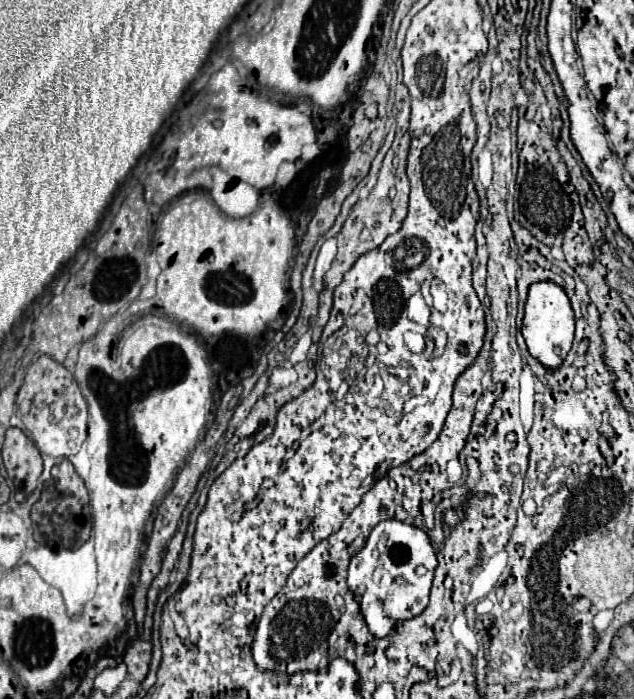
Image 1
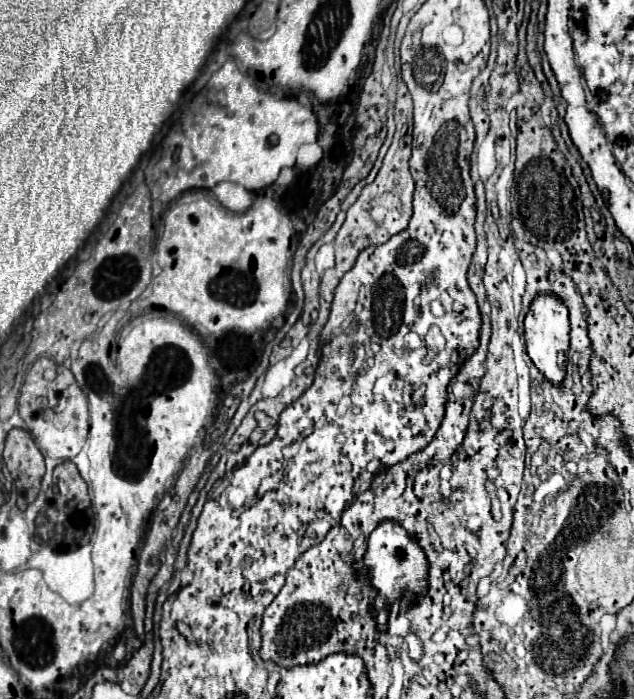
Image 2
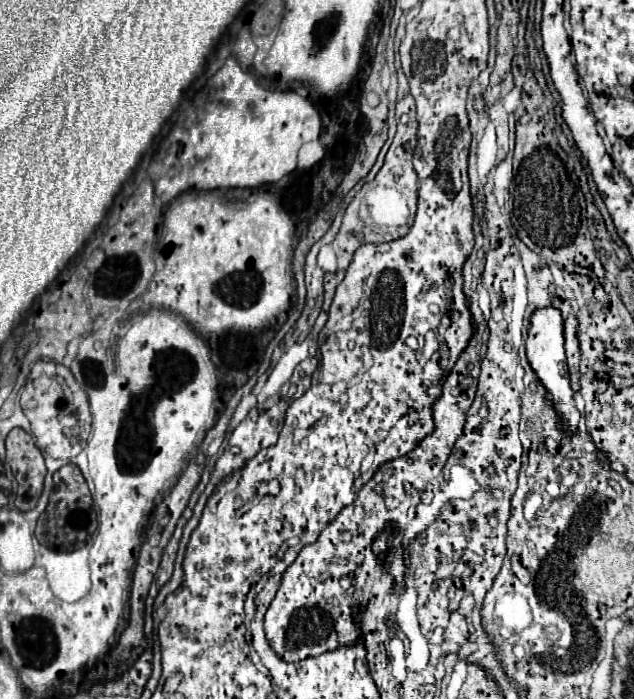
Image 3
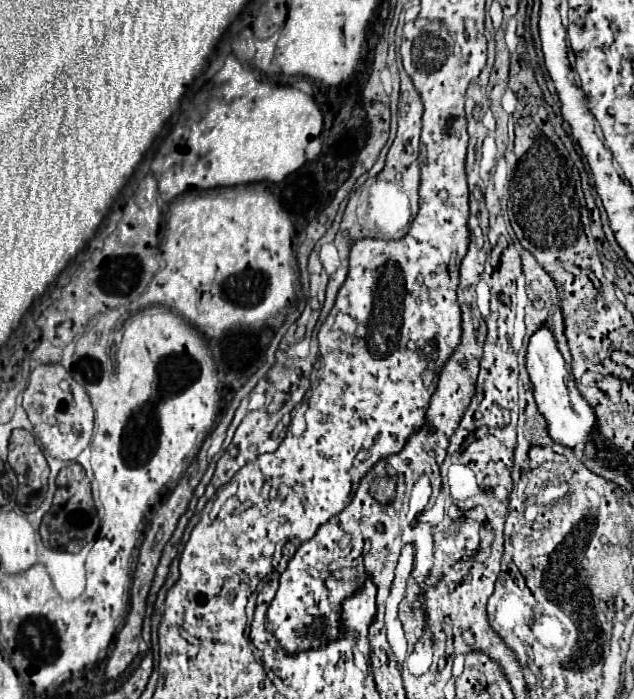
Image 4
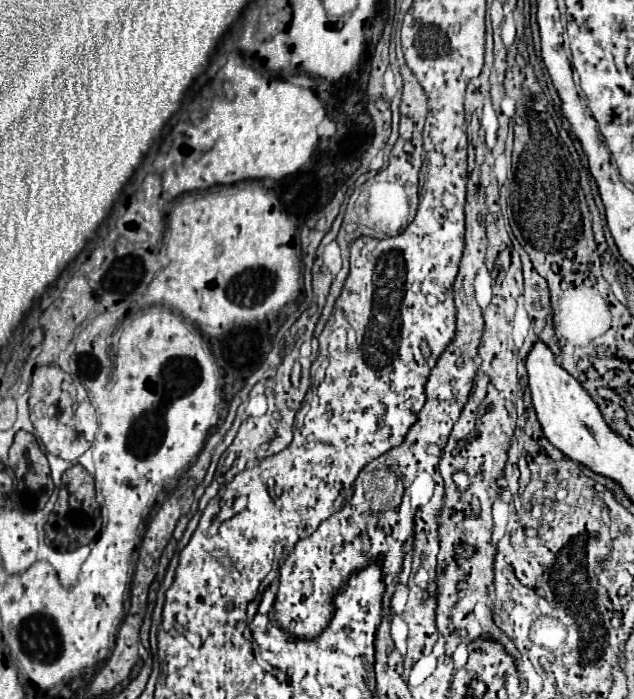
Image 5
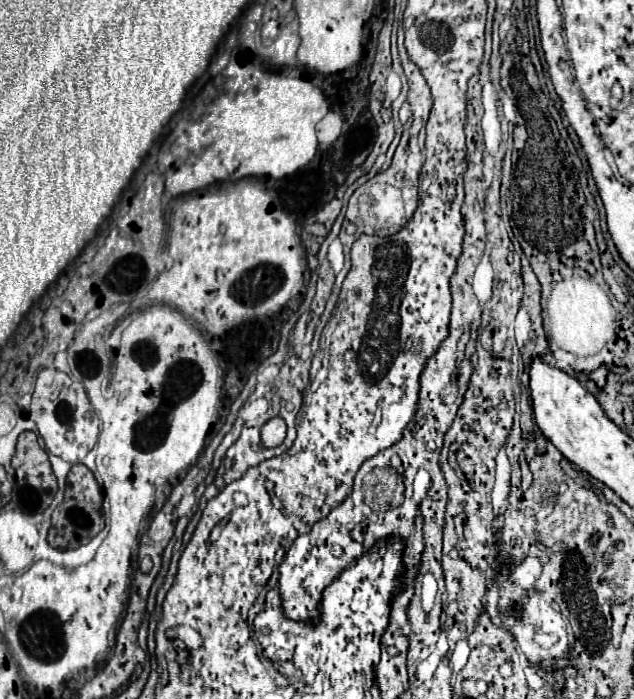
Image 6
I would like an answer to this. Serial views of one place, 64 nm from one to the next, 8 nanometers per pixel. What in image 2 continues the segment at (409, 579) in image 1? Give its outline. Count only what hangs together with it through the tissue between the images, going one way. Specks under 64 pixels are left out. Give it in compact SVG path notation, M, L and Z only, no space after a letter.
M382 522L368 538L368 550L362 562L356 562L354 568L357 573L366 571L367 577L373 586L380 588L380 594L386 598L386 608L376 617L378 630L385 631L388 627L390 611L394 600L402 598L402 594L410 588L414 594L426 592L426 556L420 546L408 538L406 530L396 522Z

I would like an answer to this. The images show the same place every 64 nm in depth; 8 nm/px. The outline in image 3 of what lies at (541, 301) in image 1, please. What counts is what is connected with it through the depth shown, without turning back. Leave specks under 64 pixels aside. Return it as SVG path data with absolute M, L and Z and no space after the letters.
M544 308L540 312L532 314L532 326L528 330L528 338L526 338L526 358L536 374L536 378L542 382L542 386L546 388L546 400L550 402L552 410L558 414L558 422L556 426L566 432L566 434L576 434L582 414L576 408L574 402L574 392L570 388L570 374L568 374L568 366L566 366L566 354L564 354L564 336L562 336L562 316L556 308Z

